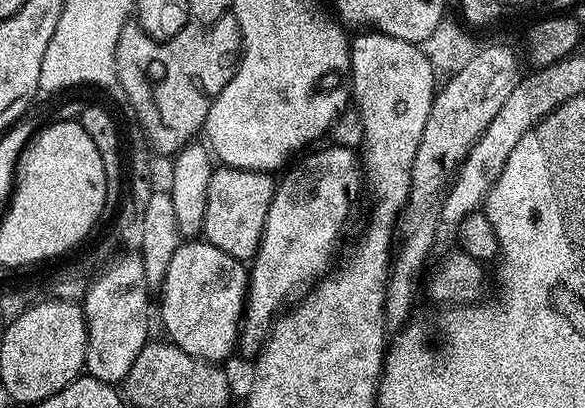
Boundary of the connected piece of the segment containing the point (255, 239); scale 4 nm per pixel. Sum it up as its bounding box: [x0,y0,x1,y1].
[201,166,276,261]

